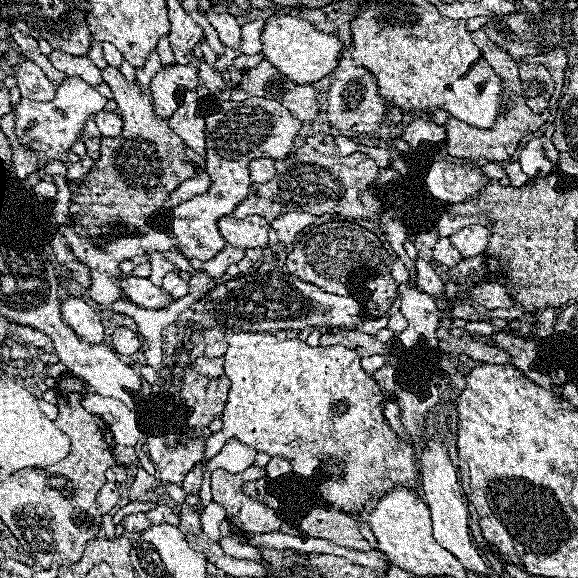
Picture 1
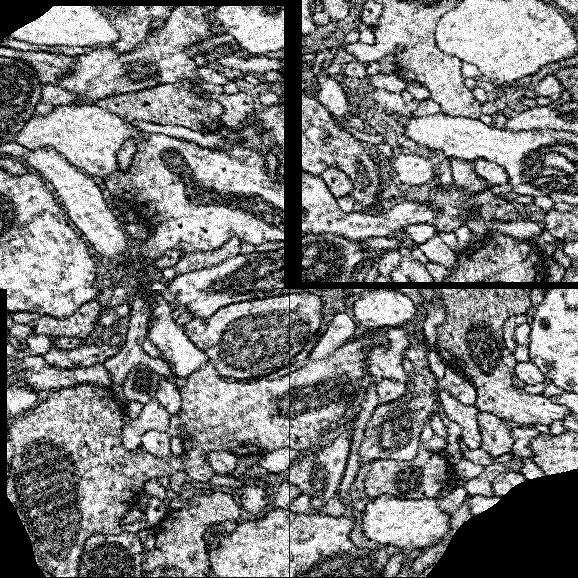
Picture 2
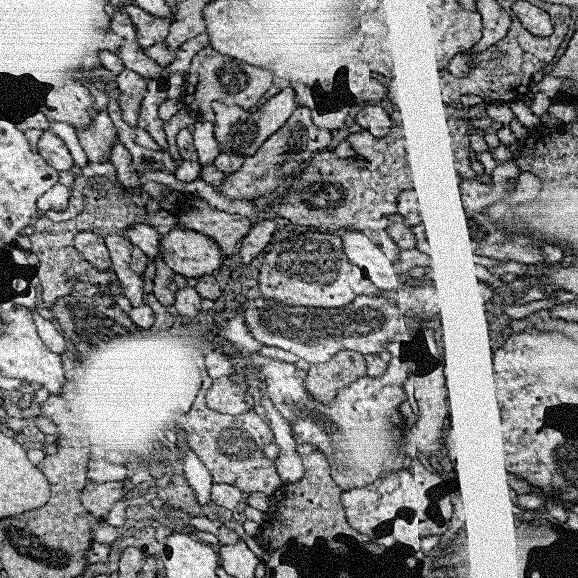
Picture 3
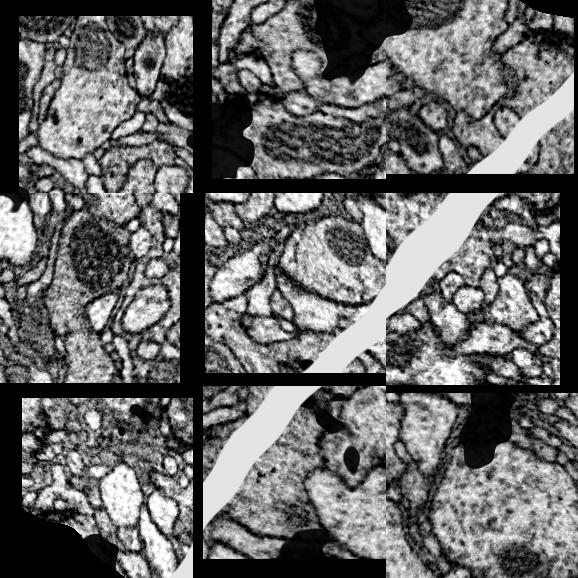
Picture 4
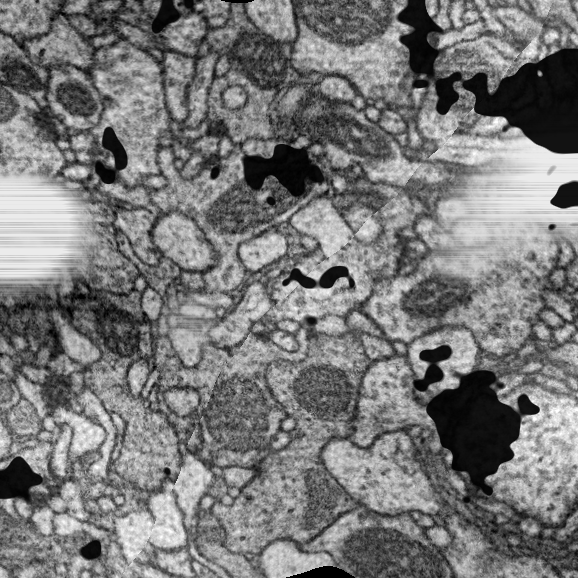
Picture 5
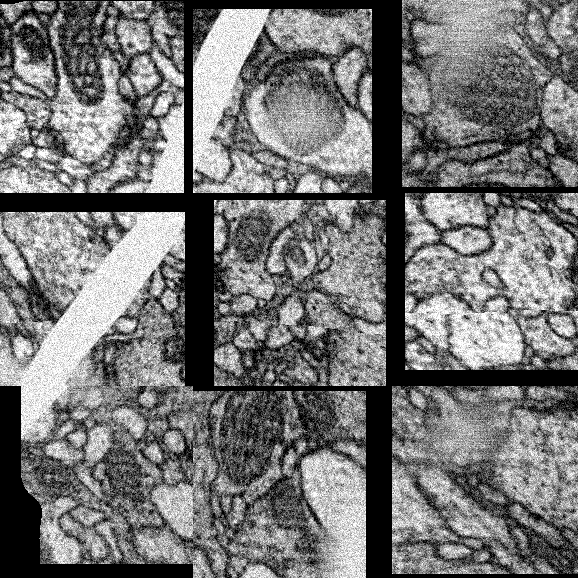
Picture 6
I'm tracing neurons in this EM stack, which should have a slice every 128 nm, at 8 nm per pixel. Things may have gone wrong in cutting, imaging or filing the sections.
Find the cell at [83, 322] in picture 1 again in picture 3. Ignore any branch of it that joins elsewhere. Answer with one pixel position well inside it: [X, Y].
[52, 338]

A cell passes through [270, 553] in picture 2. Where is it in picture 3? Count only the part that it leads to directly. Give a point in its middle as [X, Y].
[375, 28]

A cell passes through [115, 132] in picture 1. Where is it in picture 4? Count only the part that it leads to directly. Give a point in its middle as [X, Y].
[149, 58]

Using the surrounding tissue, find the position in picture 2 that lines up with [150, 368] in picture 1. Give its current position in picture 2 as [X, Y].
[395, 156]

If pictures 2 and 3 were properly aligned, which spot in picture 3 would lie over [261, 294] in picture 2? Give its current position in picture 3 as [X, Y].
[311, 305]

